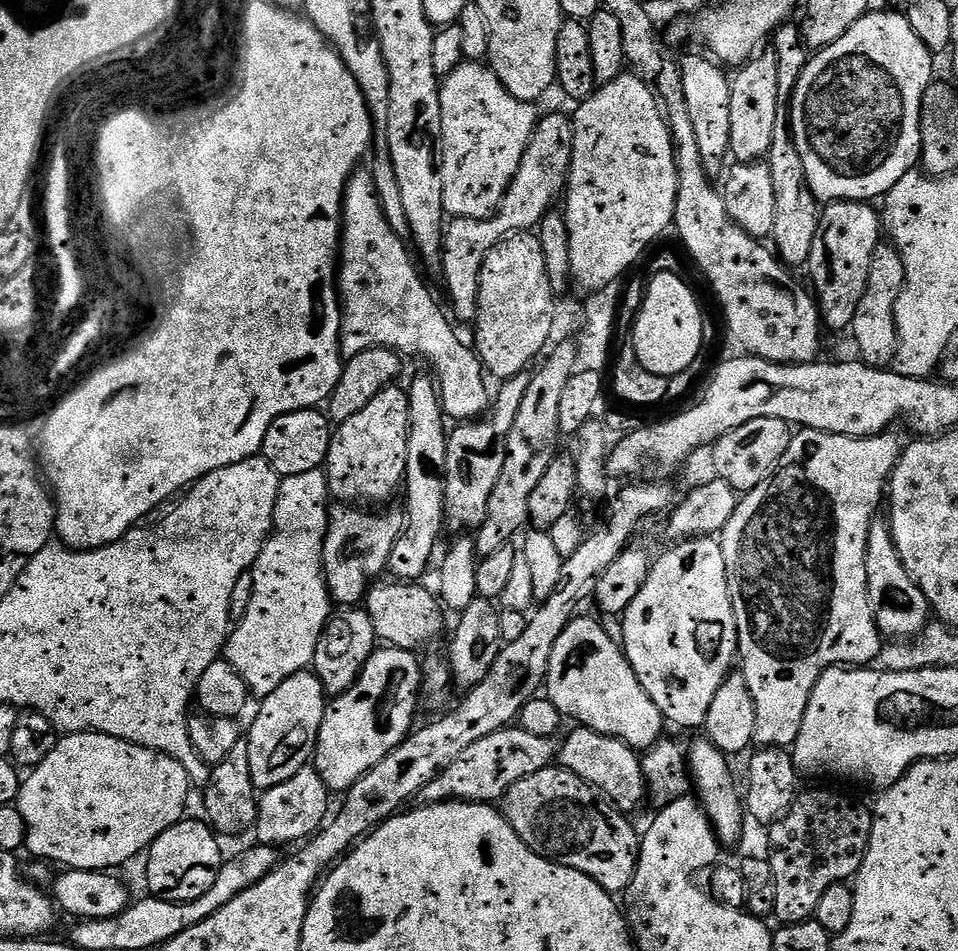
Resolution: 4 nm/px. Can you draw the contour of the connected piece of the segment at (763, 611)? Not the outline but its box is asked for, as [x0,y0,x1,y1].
[718,428,902,749]

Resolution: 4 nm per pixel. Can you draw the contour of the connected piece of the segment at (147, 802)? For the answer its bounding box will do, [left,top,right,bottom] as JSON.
[18,732,190,872]

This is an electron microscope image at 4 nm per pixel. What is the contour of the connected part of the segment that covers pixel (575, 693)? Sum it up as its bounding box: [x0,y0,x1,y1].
[546,614,666,750]

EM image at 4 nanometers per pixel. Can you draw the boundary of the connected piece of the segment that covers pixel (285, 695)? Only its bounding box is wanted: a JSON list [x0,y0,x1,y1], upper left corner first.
[246,670,326,790]

